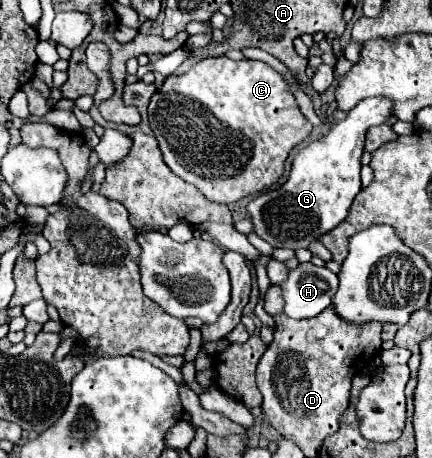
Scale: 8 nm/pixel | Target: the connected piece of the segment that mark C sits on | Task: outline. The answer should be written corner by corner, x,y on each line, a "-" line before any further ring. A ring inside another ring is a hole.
226,55
206,57
188,73
166,77
164,85
150,99
148,117
170,171
194,185
208,201
224,205
274,185
284,173
288,153
312,133
312,125
302,115
296,97
290,93
280,73
262,61
232,61

